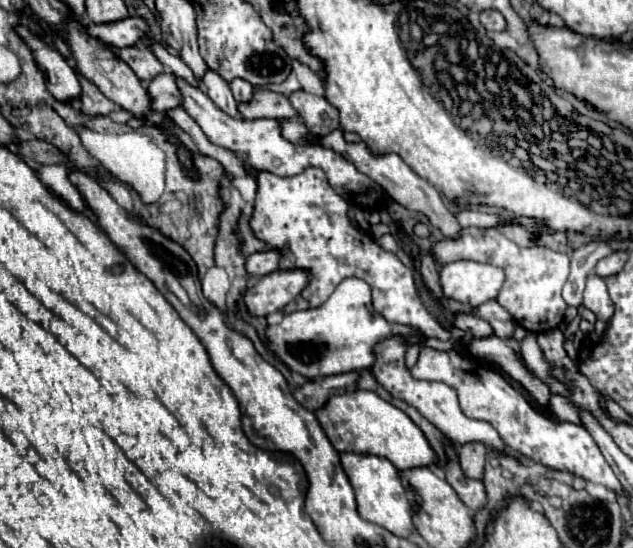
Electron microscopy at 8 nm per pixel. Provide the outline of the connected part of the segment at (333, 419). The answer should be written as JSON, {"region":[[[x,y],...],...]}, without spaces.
{"region":[[[346,389],[342,395],[332,395],[326,405],[316,411],[316,419],[334,449],[340,453],[372,453],[376,457],[388,459],[400,471],[424,467],[436,461],[436,455],[428,445],[424,433],[410,421],[410,417],[398,407],[378,397],[374,391]]]}

